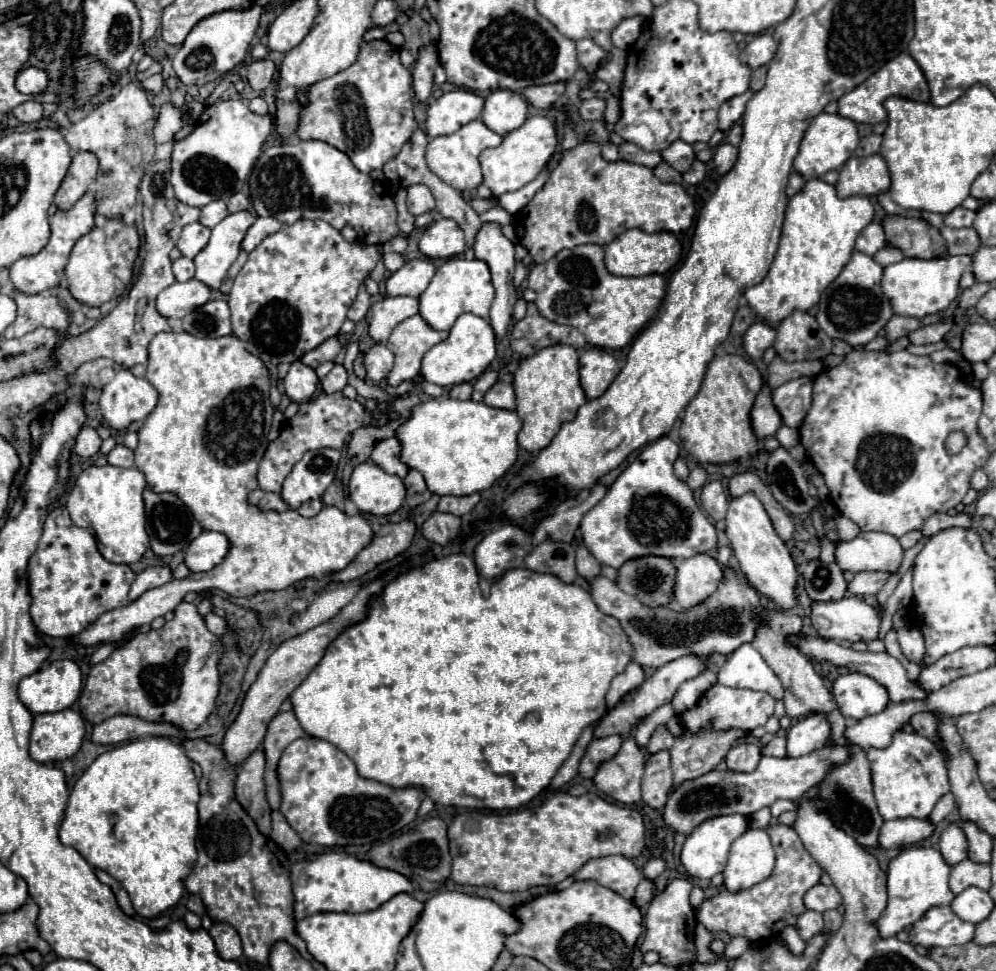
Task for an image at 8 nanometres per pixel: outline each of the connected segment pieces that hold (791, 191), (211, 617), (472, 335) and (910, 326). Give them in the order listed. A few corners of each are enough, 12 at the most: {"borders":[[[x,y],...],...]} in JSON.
{"borders":[[[792,171],[786,187],[788,197],[796,195],[804,185],[804,177]],[[206,613],[204,623],[214,635],[222,635],[226,621],[214,613]],[[456,319],[422,359],[428,383],[452,387],[480,377],[496,357],[490,323]],[[894,315],[886,325],[886,339],[896,339],[922,327],[920,319]]]}

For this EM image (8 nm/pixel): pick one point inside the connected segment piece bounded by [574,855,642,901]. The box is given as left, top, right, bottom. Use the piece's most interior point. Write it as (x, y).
(618, 872)

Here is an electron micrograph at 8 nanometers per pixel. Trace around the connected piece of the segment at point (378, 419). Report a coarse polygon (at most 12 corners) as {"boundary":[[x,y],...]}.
{"boundary":[[320,393],[268,445],[260,489],[280,493],[306,451],[342,449],[394,413]]}

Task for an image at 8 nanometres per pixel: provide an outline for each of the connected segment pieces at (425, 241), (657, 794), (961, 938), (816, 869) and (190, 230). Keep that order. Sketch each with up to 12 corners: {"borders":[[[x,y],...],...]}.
{"borders":[[[438,219],[424,231],[418,249],[430,259],[464,253],[462,229]],[[670,753],[648,757],[642,799],[662,811],[672,789]],[[948,905],[932,907],[910,927],[912,945],[950,947],[972,941]],[[792,827],[766,831],[772,875],[720,889],[698,921],[712,933],[778,939],[806,909],[820,865]],[[200,223],[182,229],[178,249],[194,259],[208,243],[210,229]]]}

